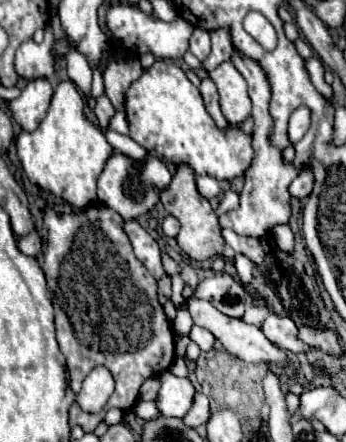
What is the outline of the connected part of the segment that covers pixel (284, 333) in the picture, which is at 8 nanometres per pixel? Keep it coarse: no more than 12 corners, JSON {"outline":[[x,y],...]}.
{"outline":[[270,311],[260,329],[272,343],[294,353],[310,351],[288,317]]}

